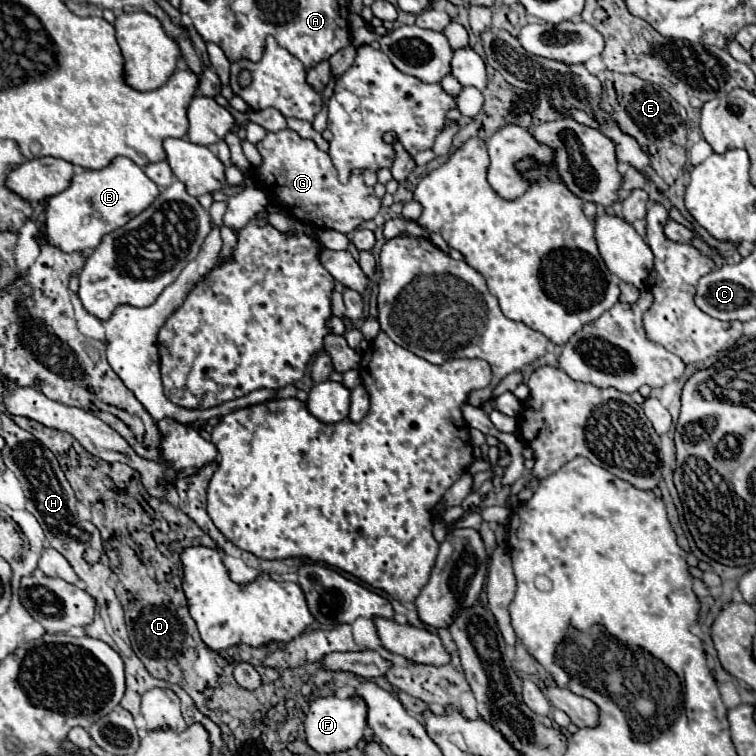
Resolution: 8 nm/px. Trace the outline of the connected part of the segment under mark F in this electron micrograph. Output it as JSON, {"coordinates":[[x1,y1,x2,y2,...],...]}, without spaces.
{"coordinates":[[324,696,310,704,310,710,304,720,306,726,306,738,308,744,324,754,334,754,340,750,354,748,358,740,364,734,366,728,366,702,360,696,348,696,348,698,336,698,336,696]]}

